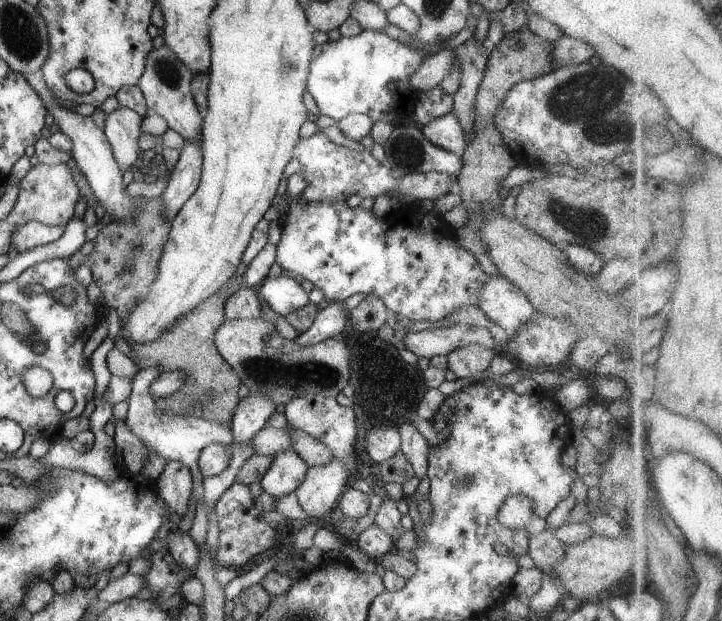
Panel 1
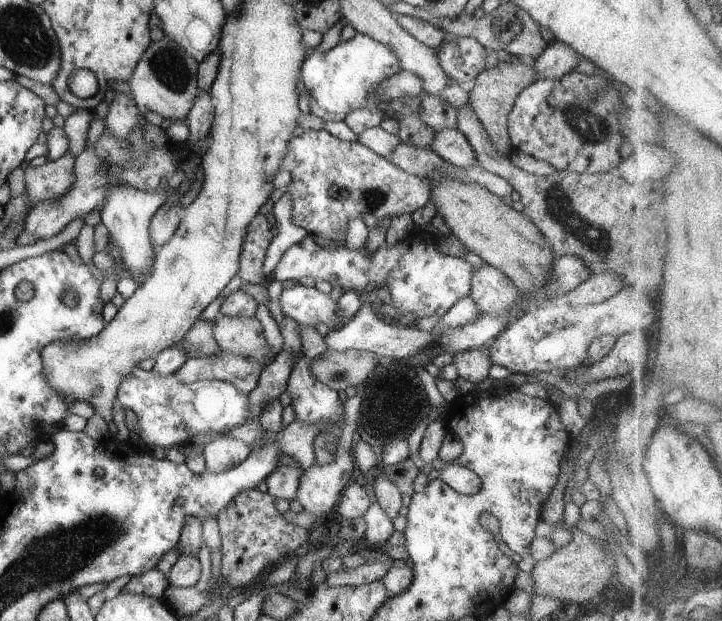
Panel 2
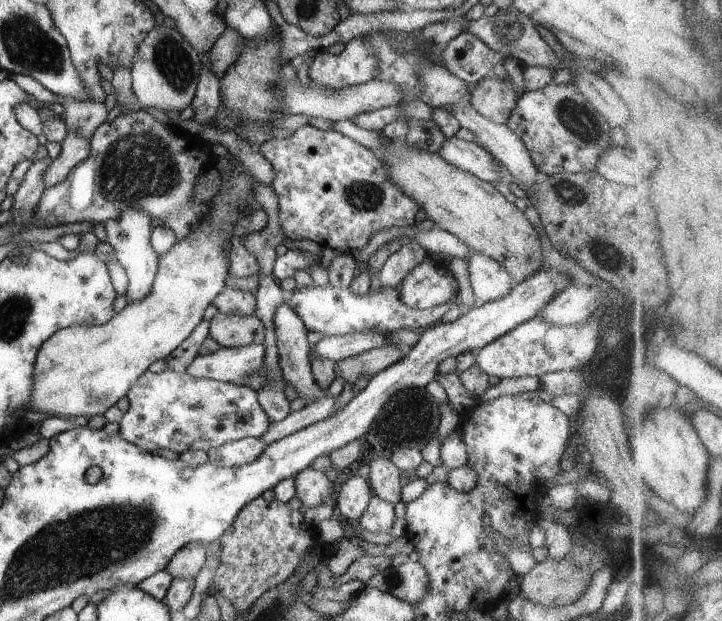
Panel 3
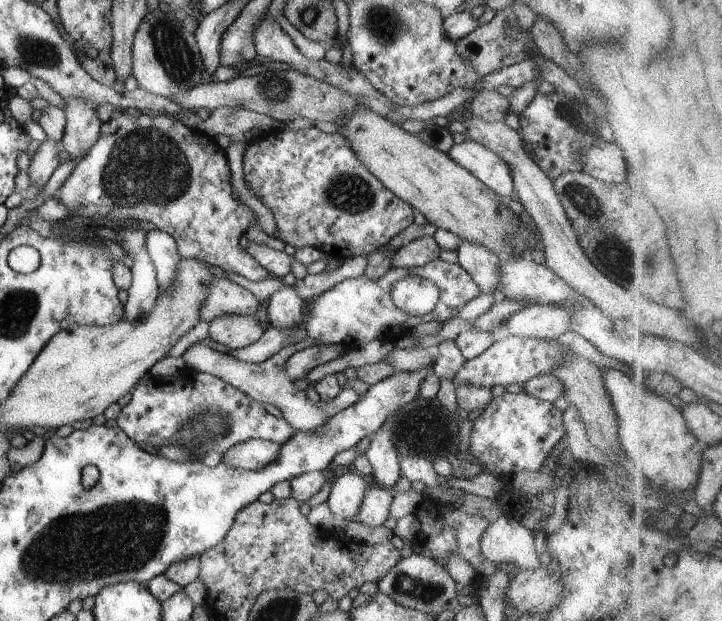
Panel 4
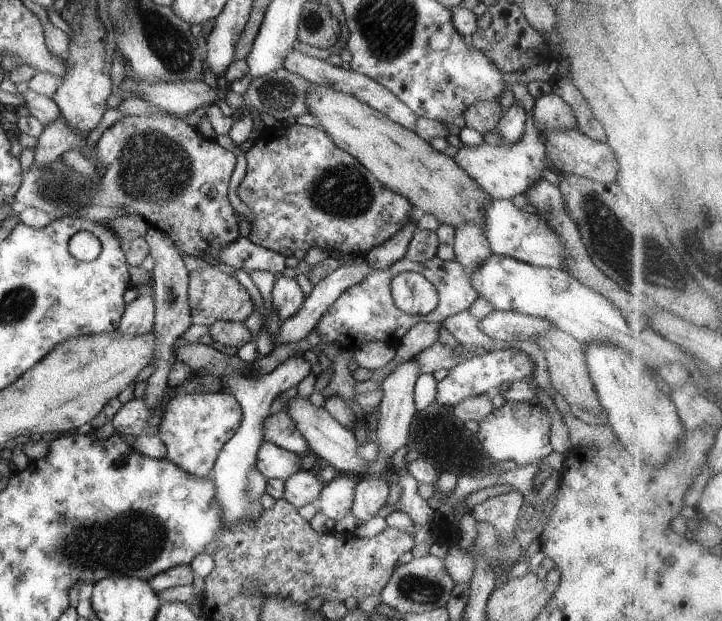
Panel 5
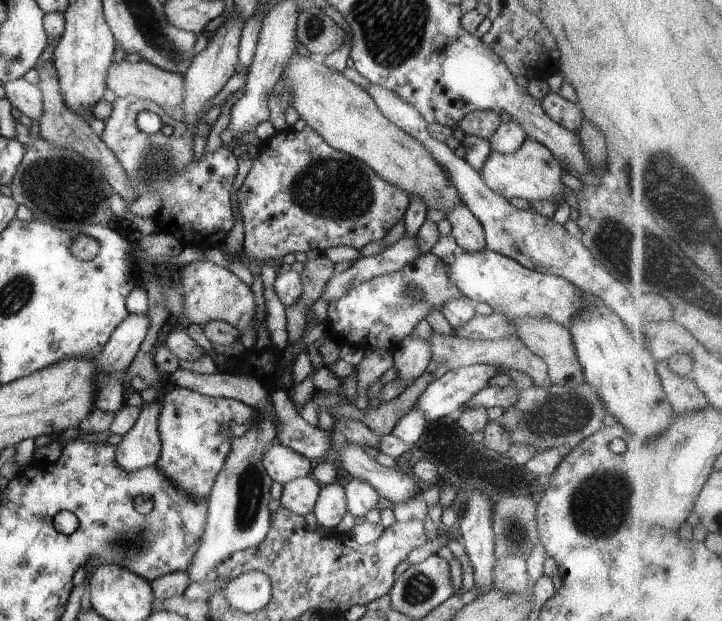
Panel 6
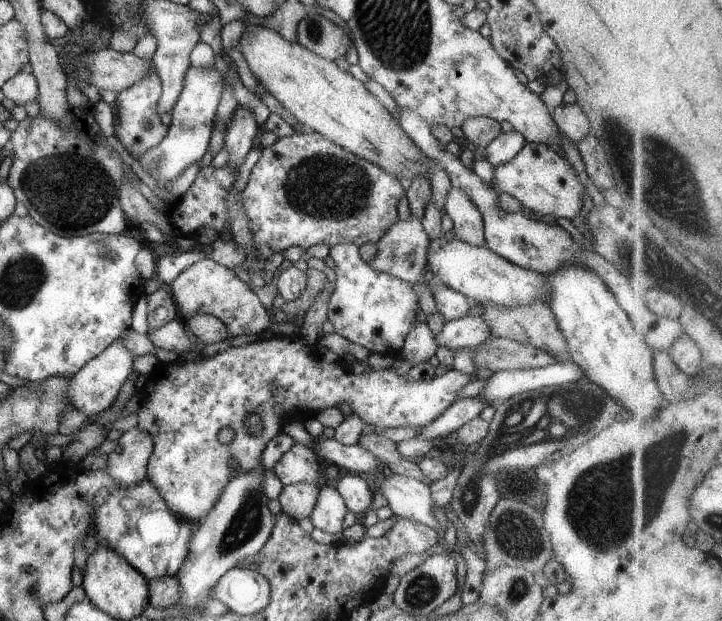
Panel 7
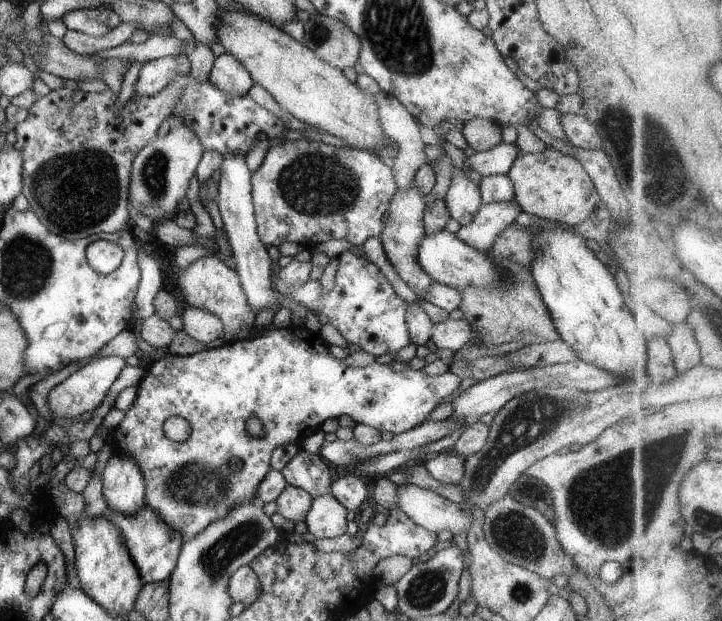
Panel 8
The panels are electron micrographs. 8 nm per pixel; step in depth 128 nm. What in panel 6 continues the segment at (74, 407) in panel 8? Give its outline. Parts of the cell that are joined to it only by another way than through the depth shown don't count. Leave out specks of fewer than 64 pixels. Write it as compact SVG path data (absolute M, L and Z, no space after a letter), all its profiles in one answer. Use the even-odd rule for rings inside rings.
M128 313L128 316L114 329L110 335L110 340L104 345L103 351L95 358L99 364L99 379L97 380L97 392L94 397L94 406L106 412L116 412L122 408L125 398L122 388L125 385L124 374L131 365L138 349L148 334L150 319L147 313Z

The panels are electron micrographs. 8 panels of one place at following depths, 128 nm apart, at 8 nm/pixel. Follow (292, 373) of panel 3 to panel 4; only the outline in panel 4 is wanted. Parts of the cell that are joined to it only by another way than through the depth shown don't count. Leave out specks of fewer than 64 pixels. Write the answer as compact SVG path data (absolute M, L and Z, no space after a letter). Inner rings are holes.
M283 286L267 300L268 320L273 328L292 330L302 324L304 300L296 294L294 286Z

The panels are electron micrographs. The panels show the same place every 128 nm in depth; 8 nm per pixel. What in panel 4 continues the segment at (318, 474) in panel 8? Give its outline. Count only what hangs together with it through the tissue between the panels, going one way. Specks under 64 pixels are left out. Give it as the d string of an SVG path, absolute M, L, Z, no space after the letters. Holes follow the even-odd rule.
M249 439L233 445L222 456L221 462L242 470L262 470L264 466L276 462L280 456L280 446L262 439Z

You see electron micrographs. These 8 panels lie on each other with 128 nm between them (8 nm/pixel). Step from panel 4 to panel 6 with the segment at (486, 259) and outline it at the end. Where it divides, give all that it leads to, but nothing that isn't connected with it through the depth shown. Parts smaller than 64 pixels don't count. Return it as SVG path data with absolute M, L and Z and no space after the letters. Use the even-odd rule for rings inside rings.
M458 205L445 217L451 222L451 235L463 251L473 253L486 249L482 225L466 205Z

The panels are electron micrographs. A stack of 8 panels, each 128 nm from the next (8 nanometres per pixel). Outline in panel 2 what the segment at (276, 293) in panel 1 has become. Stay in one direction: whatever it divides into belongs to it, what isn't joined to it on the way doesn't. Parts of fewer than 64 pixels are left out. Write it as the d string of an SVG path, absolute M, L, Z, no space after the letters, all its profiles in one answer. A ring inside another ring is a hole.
M295 283L282 291L279 303L284 316L294 319L298 324L316 326L324 322L334 330L340 326L335 318L337 301L330 296L319 292L316 287Z

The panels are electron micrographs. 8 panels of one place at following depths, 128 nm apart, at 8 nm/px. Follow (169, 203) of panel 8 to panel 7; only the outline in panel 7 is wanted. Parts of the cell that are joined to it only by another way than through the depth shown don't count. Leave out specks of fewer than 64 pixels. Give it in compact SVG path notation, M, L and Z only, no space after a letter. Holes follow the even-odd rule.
M190 66L186 71L182 92L172 108L172 122L166 138L158 146L147 150L140 160L144 171L157 180L159 188L169 180L178 179L179 174L192 163L199 163L209 150L213 122L224 88L223 78L213 66Z

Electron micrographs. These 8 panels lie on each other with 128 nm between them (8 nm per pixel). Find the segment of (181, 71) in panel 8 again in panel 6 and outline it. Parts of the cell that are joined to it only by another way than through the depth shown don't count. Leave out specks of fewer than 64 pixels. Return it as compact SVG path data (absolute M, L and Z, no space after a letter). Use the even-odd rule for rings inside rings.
M117 97L110 104L111 116L105 122L105 129L100 138L104 144L116 155L120 166L126 172L128 180L140 194L157 192L161 197L161 207L158 217L154 221L155 228L170 233L184 247L197 246L202 250L222 246L229 232L234 228L235 216L230 204L230 192L234 178L238 174L238 160L228 147L221 147L214 152L205 151L202 155L196 155L193 151L193 132L184 122L169 117L161 106L148 99L138 97ZM140 112L156 112L162 121L162 128L156 133L143 133L136 125L136 116Z

